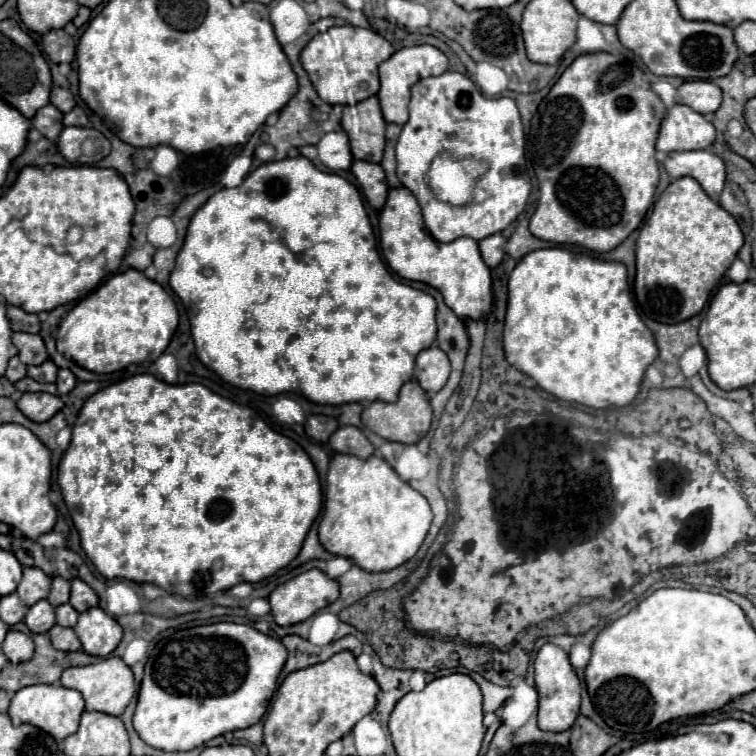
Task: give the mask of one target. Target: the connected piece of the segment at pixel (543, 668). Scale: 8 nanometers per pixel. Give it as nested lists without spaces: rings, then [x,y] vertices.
[[[545,643],[535,659],[535,685],[539,691],[539,729],[561,733],[573,727],[581,707],[581,681],[571,667],[569,655],[553,643]]]

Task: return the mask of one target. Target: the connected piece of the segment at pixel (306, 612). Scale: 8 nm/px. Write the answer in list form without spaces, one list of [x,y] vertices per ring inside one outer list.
[[[309,569],[293,579],[289,579],[287,583],[279,585],[271,595],[269,595],[269,603],[271,603],[271,615],[273,621],[281,627],[287,625],[295,625],[295,623],[303,623],[307,621],[315,611],[331,605],[335,599],[339,597],[339,585],[335,579],[329,579],[323,571],[319,569]]]

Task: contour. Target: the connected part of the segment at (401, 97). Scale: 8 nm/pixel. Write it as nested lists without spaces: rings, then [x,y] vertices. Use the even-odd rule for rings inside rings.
[[[433,45],[405,47],[405,49],[395,51],[387,61],[383,61],[379,65],[381,89],[379,89],[377,97],[379,97],[379,103],[381,103],[383,119],[387,123],[405,125],[405,121],[409,119],[409,109],[407,107],[409,107],[409,99],[411,99],[411,87],[425,77],[437,77],[445,71],[447,71],[447,57]]]

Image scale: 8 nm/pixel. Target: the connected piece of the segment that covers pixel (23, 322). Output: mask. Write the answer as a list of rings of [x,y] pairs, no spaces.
[[[7,305],[7,319],[11,323],[13,331],[25,331],[25,333],[39,333],[39,317],[25,313],[19,307]]]

